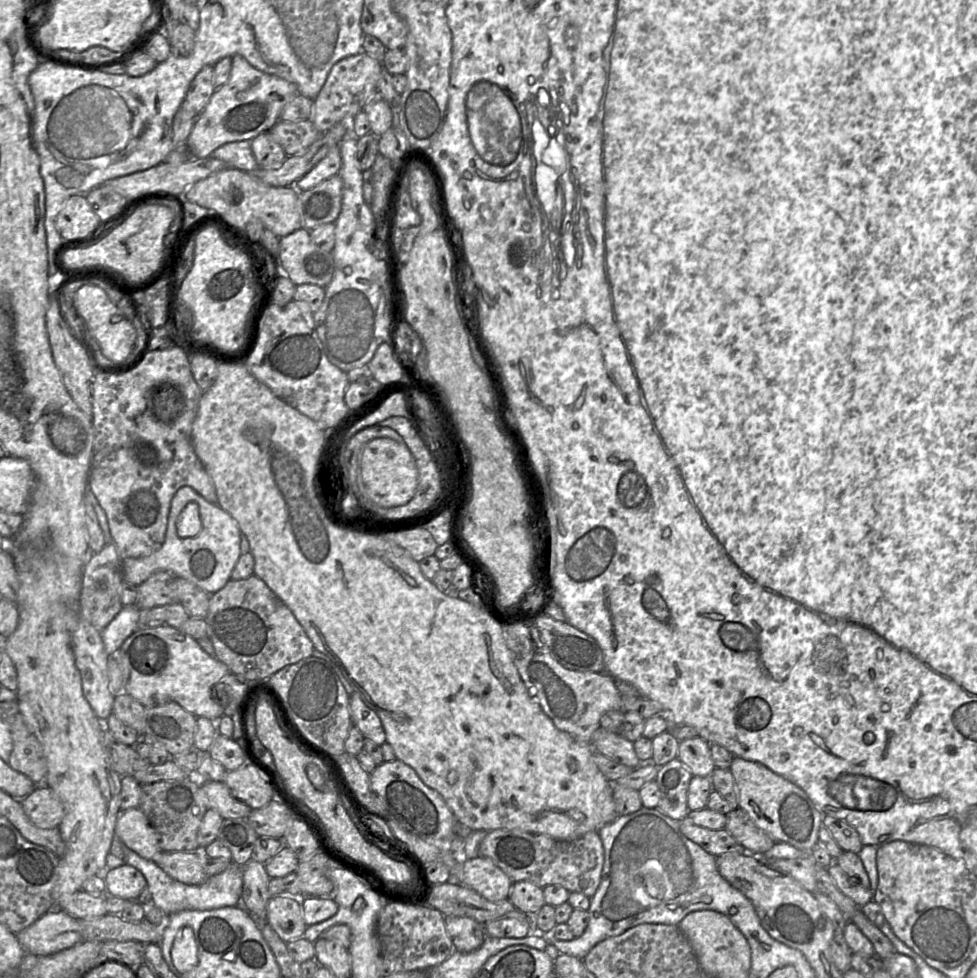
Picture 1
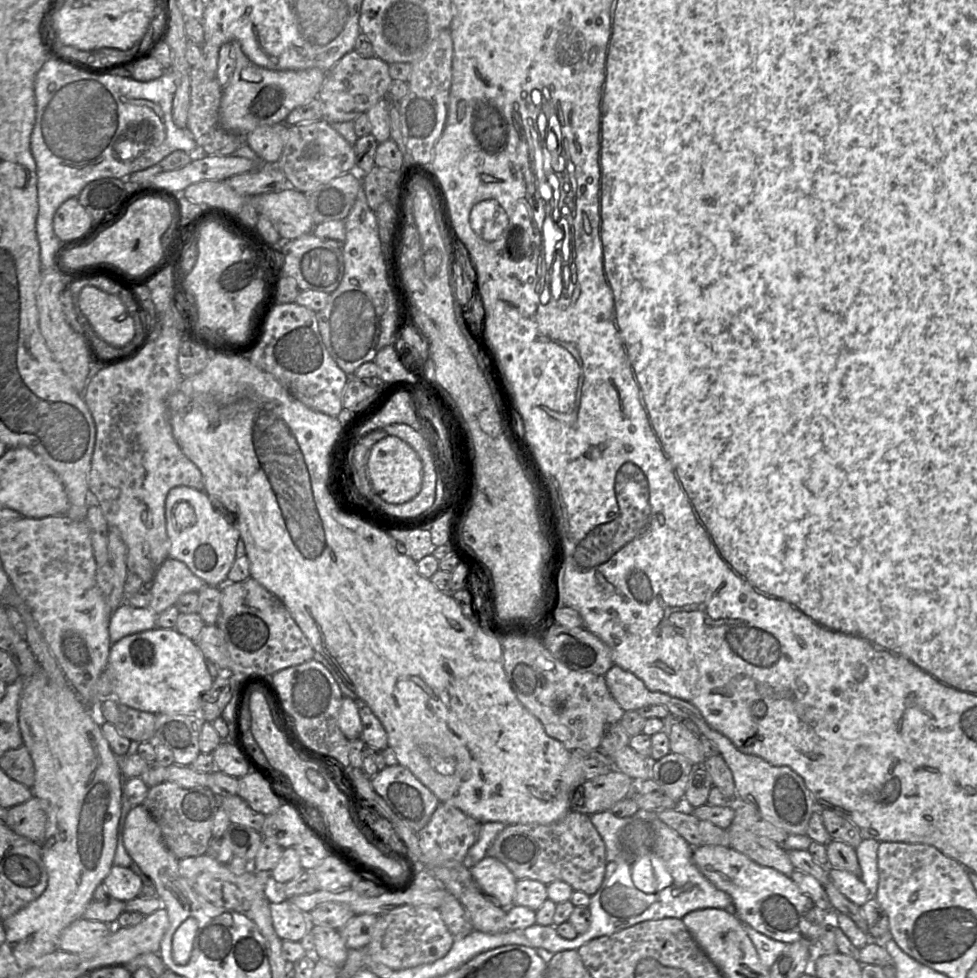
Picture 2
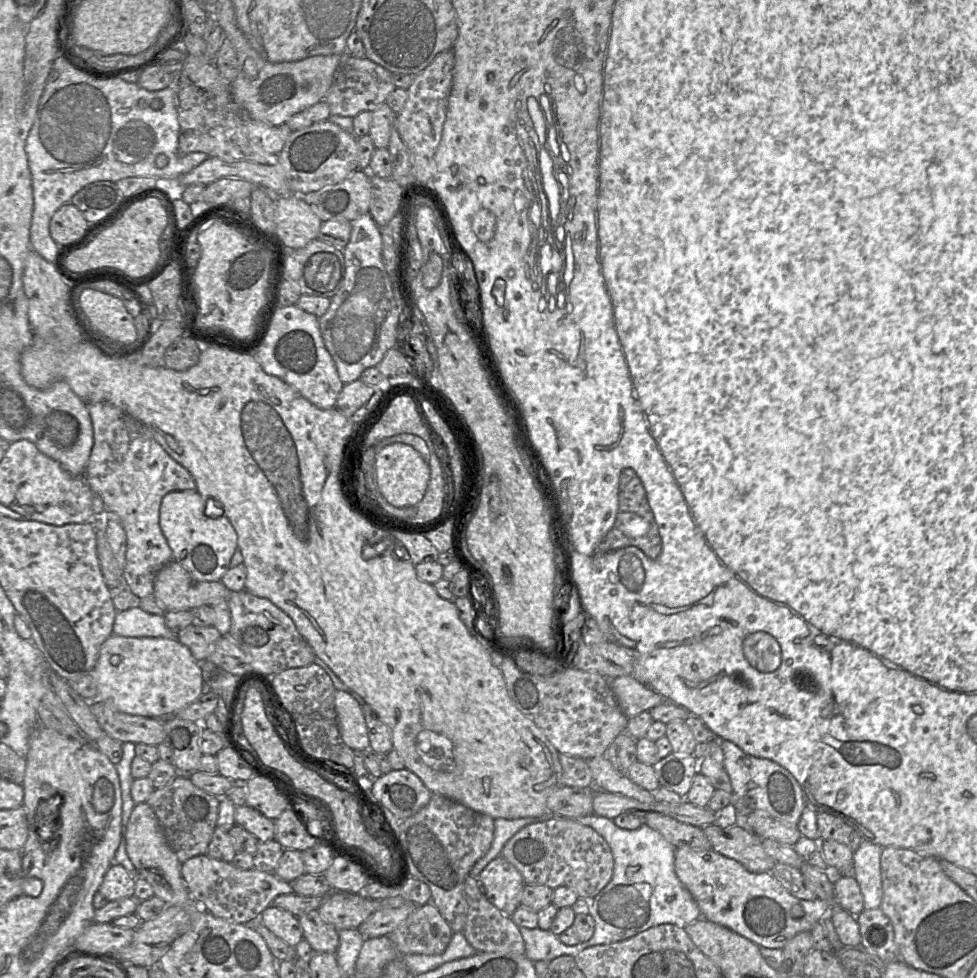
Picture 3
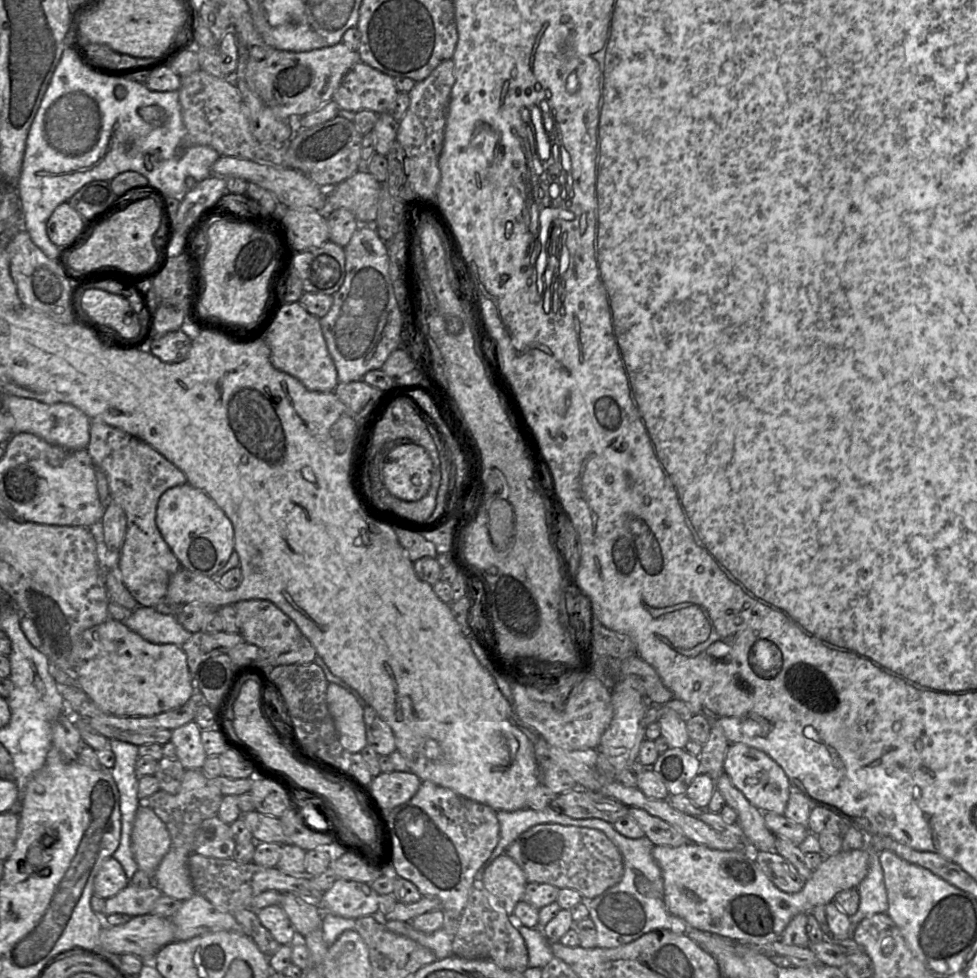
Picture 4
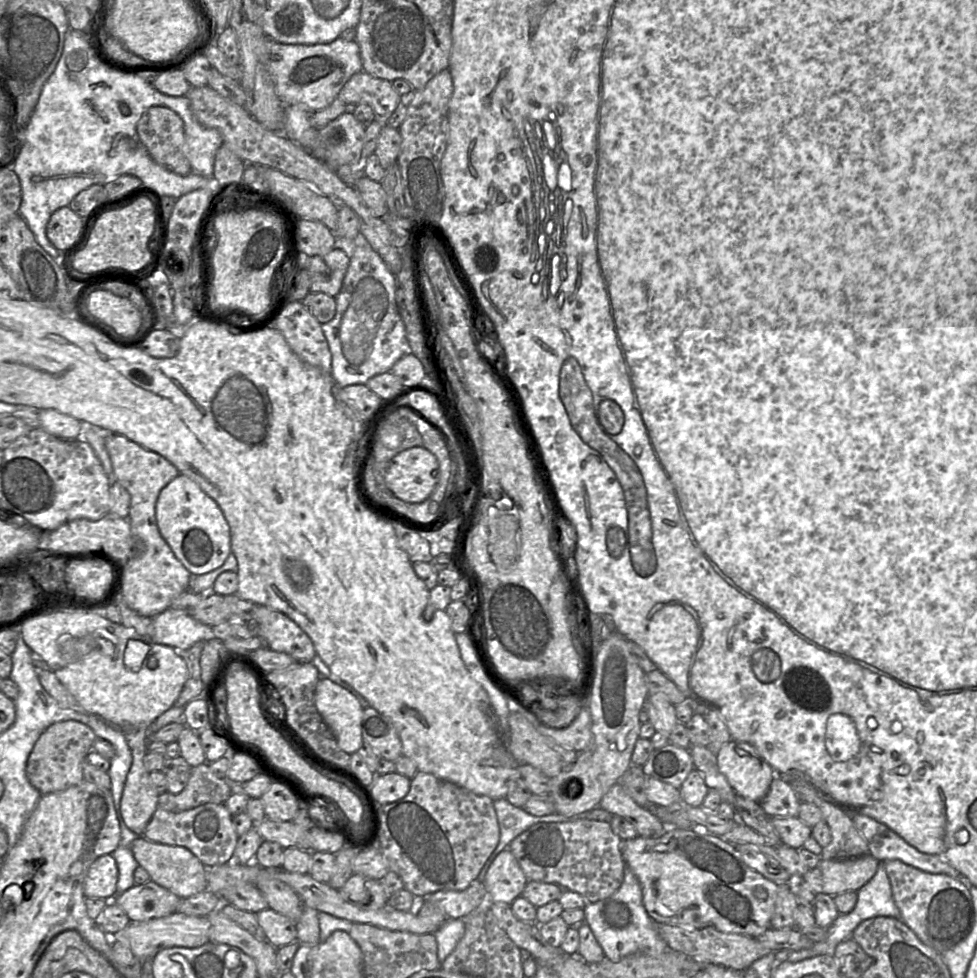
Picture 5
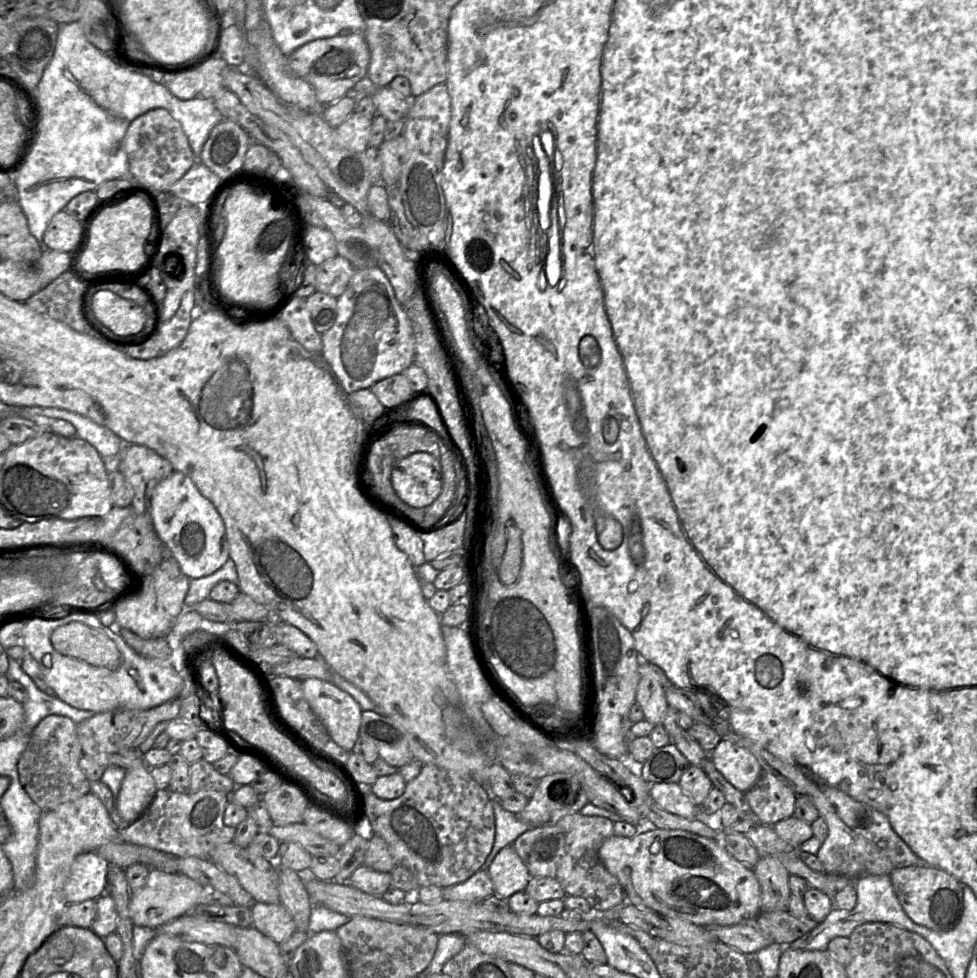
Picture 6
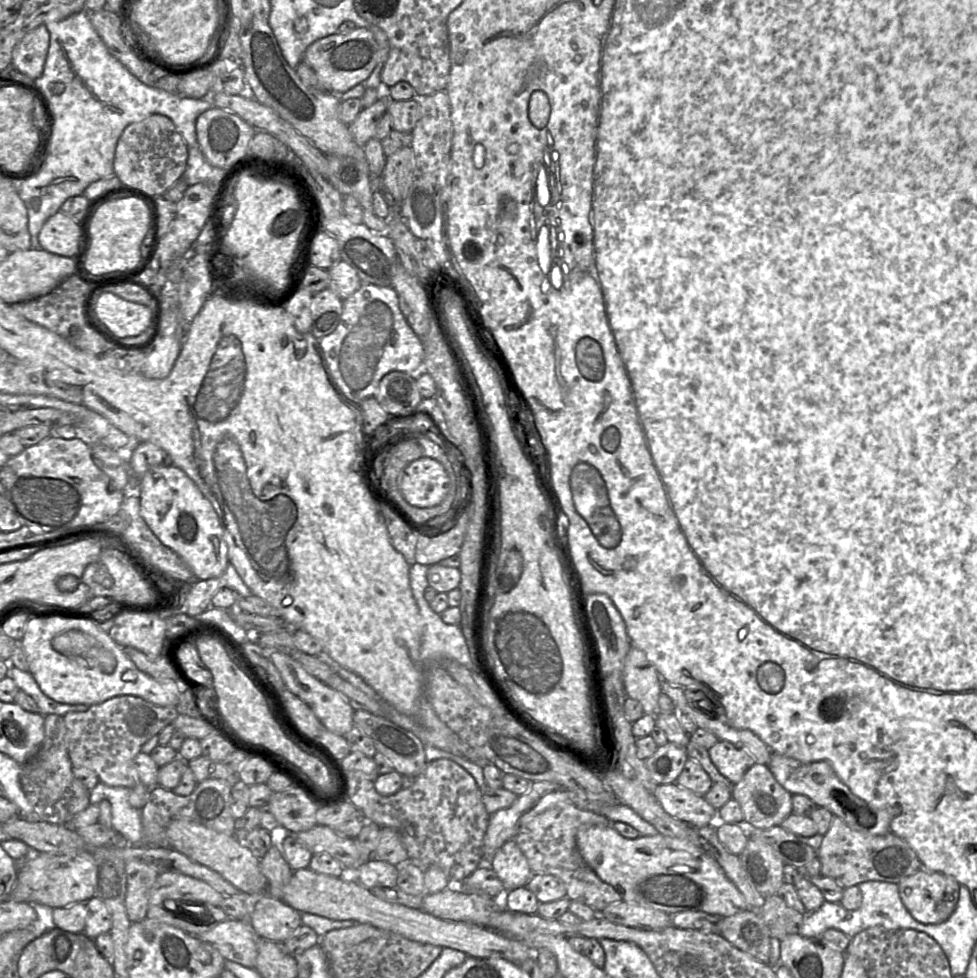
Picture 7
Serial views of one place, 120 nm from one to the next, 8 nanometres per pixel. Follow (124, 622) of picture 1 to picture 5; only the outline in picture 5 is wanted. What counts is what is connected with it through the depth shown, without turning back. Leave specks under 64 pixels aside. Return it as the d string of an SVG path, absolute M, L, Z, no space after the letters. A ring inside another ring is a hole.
M167 608L152 618L152 643L184 651L198 641L214 638L211 626L203 624L186 612Z

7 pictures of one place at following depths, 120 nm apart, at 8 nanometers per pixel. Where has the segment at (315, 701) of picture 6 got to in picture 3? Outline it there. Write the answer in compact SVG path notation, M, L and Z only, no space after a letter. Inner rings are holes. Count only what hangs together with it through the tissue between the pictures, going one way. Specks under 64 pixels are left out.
M337 689L334 702L338 728L345 744L353 750L369 748L367 724L361 705L350 694Z

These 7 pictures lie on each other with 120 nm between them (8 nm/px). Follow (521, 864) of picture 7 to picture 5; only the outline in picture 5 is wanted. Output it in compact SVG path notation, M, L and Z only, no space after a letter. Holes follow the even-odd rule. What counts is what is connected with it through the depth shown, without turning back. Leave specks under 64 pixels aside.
M506 848L494 859L484 878L488 901L511 904L521 896L527 882L518 861Z

